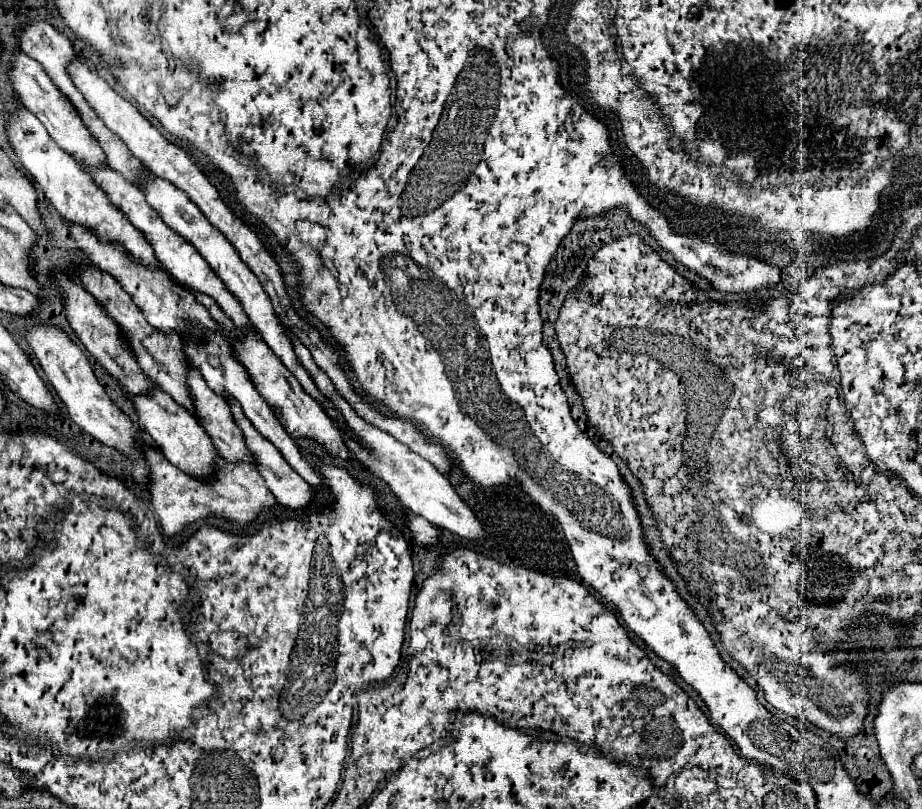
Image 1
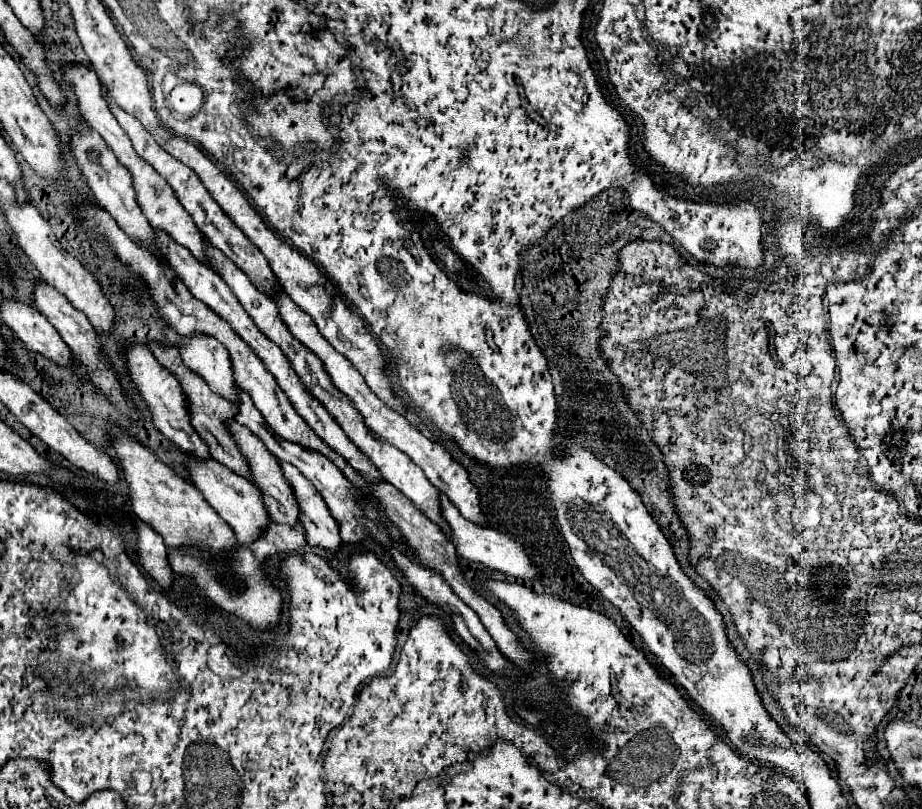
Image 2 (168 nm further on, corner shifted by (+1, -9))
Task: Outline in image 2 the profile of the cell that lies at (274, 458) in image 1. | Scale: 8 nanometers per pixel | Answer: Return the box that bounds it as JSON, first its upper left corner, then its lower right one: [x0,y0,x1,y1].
[279,461,341,551]

